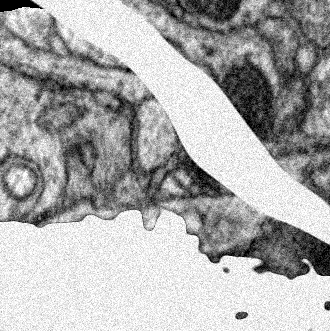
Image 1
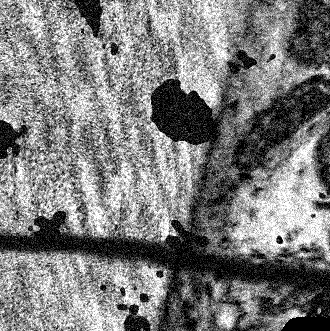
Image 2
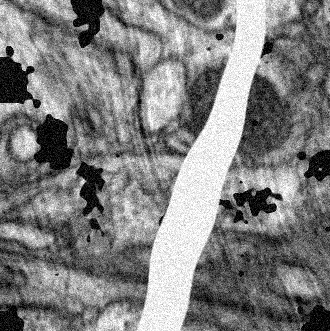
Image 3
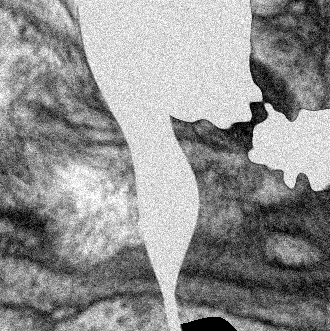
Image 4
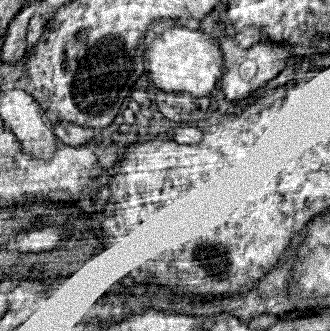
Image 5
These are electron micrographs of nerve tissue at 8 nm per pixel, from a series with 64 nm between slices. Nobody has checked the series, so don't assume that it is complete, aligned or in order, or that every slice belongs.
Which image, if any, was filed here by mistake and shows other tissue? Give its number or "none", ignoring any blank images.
2

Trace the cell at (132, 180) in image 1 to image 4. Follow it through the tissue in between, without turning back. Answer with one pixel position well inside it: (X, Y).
(79, 111)

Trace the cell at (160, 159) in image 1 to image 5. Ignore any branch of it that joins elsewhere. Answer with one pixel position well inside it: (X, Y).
(188, 61)

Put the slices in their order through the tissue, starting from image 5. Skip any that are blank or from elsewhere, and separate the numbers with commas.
5, 4, 3, 1

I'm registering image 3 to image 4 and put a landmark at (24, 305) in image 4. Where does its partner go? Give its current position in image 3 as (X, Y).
(62, 305)

